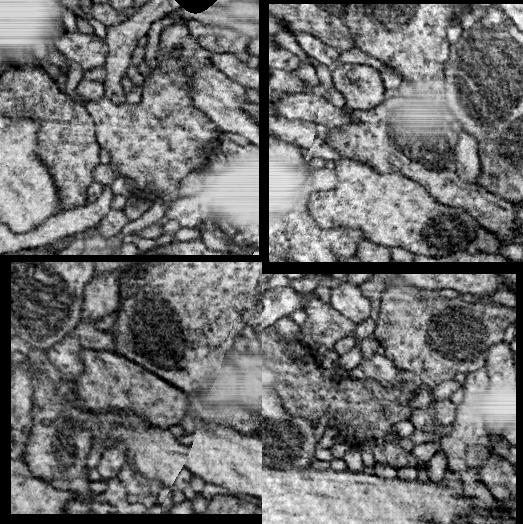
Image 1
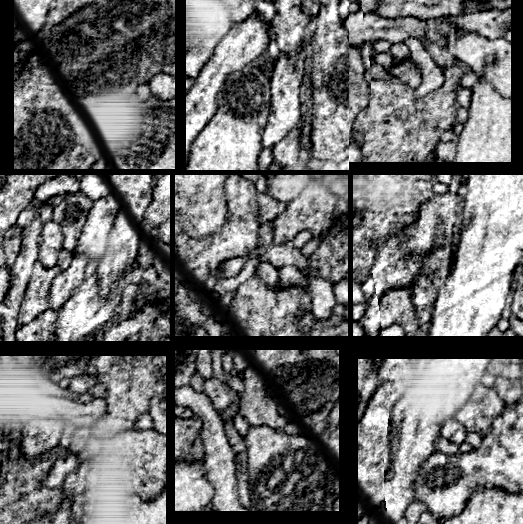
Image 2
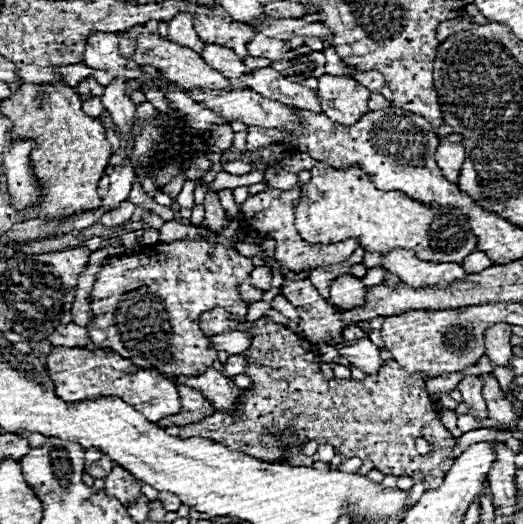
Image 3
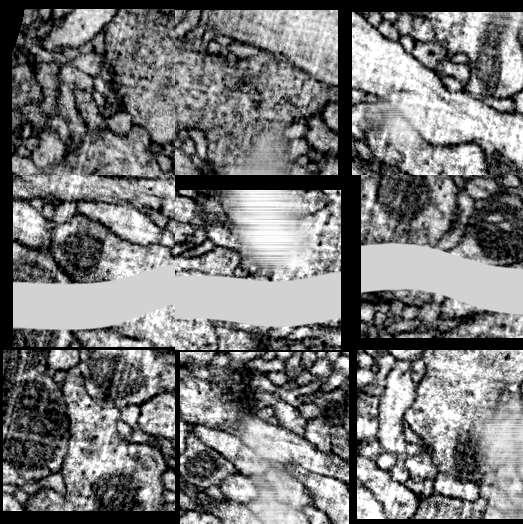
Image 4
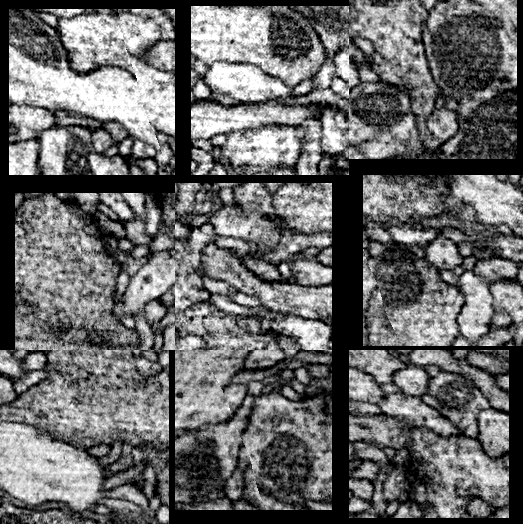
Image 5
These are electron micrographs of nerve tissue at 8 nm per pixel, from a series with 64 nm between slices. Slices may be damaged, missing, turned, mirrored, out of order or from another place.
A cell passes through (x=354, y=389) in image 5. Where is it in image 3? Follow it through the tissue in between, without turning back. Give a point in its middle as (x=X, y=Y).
(x=219, y=58)

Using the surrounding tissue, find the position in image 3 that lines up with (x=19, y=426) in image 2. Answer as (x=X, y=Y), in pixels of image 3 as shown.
(x=107, y=25)

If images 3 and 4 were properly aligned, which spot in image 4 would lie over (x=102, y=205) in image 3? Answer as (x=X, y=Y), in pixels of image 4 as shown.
(x=420, y=356)

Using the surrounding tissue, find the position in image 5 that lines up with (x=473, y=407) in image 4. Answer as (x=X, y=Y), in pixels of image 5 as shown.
(x=400, y=318)

